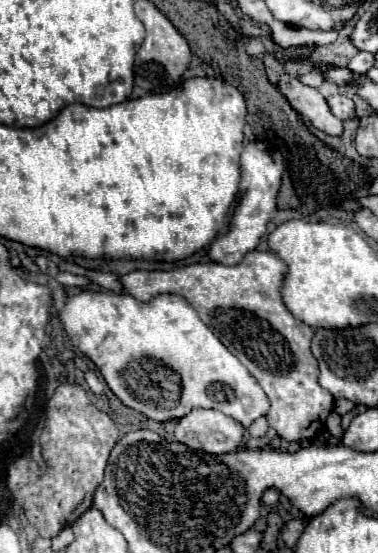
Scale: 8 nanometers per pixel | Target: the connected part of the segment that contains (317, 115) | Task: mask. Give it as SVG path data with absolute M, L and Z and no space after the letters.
M282 75L278 79L278 89L302 117L312 121L316 129L328 135L342 133L342 121L332 115L326 99L316 89L302 85L296 77L290 77L290 75Z

